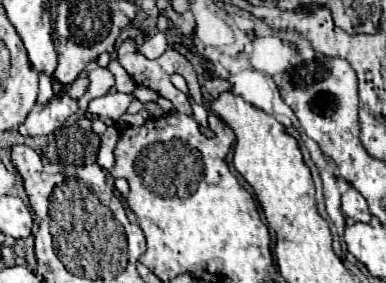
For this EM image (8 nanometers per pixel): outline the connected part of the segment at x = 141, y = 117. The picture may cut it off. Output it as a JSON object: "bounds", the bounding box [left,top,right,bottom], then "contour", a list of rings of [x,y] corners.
{"bounds":[119,109,149,126],"contour":[[[142,109],[137,114],[129,114],[125,113],[121,116],[119,122],[121,123],[121,120],[123,121],[124,125],[135,125],[139,126],[145,123],[149,119],[149,114],[146,109]]]}

